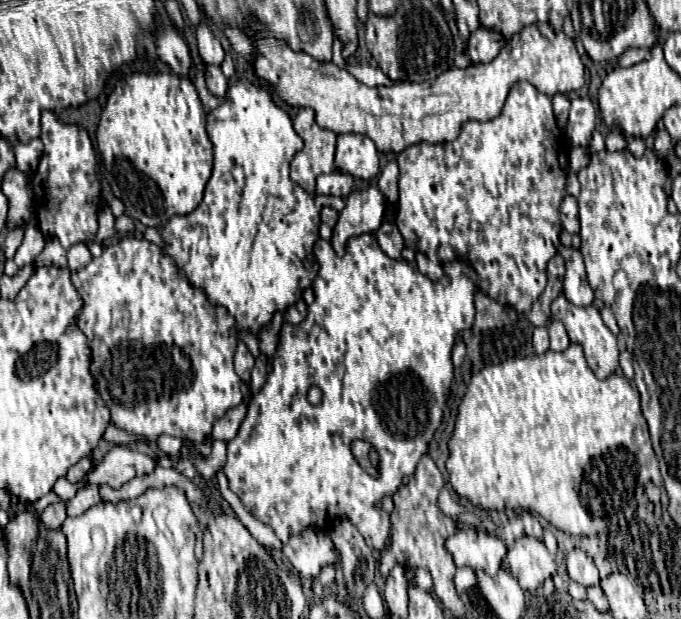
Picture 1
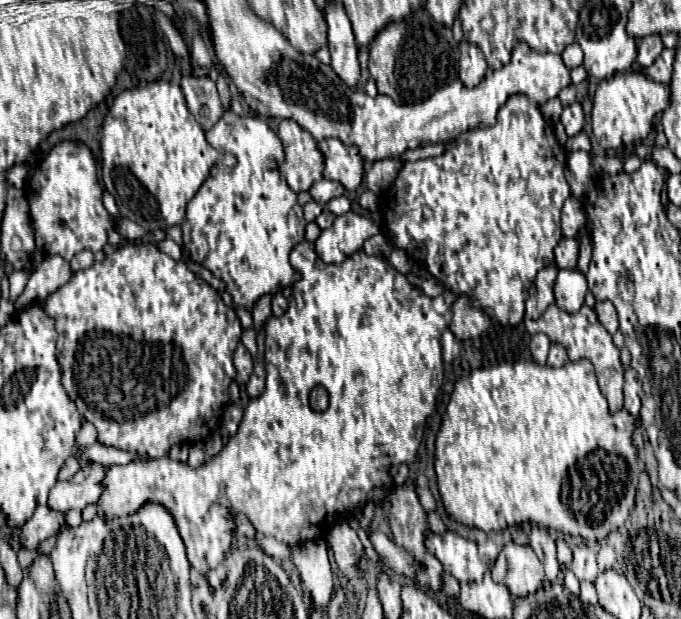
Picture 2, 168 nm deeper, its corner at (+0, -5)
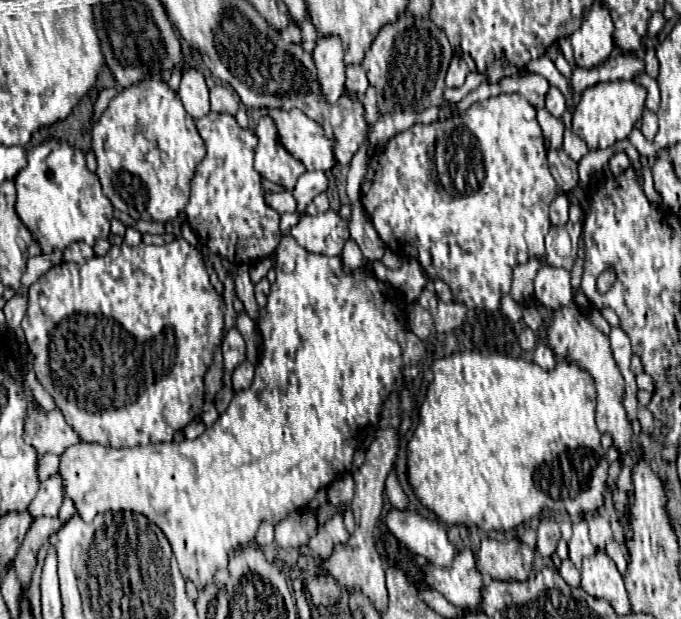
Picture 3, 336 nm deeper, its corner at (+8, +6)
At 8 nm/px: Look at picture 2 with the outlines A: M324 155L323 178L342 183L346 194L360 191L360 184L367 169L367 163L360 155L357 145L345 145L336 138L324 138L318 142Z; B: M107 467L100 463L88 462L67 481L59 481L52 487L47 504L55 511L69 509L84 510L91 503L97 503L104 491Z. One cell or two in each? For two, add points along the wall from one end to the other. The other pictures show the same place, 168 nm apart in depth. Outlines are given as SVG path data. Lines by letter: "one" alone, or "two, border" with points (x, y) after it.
A: one
B: one

